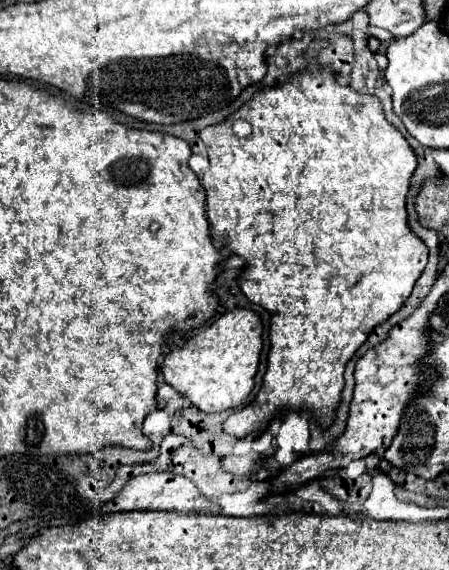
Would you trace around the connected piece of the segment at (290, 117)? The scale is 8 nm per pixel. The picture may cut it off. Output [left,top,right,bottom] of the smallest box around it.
[201,68,427,438]

